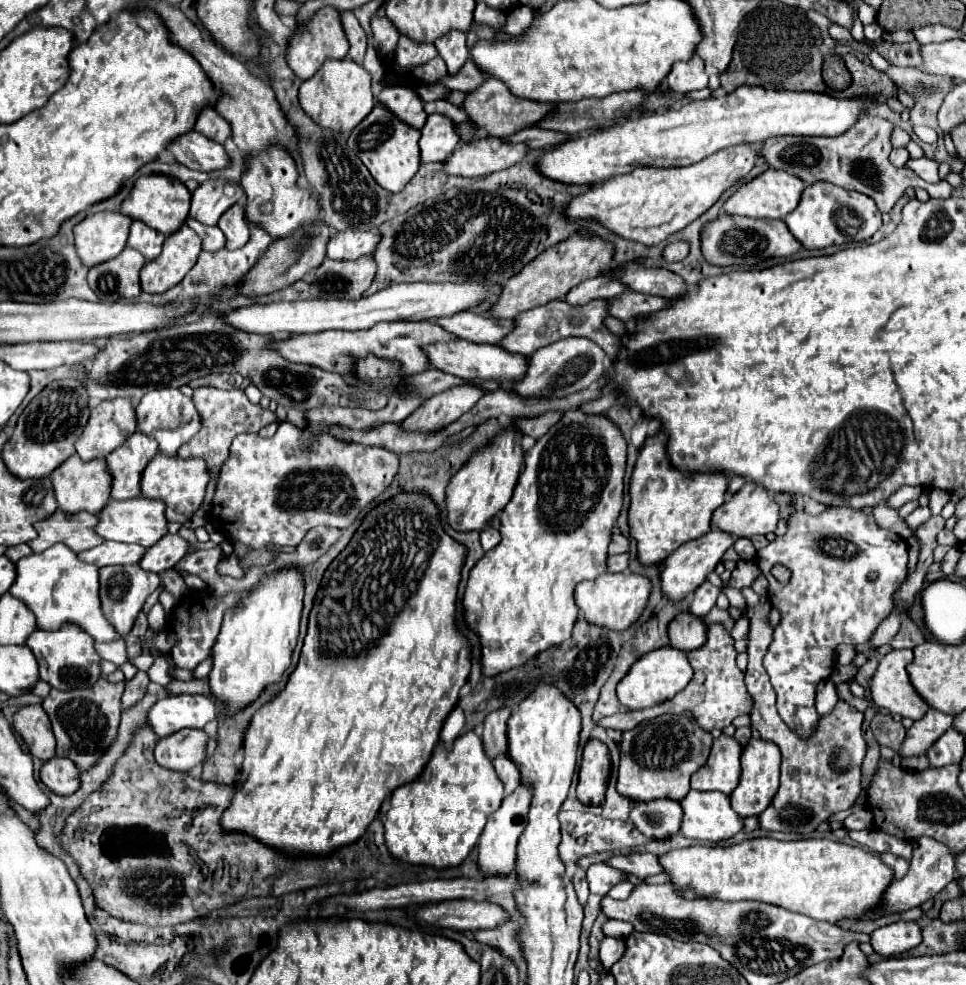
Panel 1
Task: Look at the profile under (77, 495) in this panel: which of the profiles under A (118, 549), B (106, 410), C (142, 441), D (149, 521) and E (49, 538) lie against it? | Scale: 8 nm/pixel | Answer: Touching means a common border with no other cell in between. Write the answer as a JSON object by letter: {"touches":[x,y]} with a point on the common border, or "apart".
{"A":"apart","B":{"touches":[88,460]},"C":{"touches":[110,476]},"D":{"touches":[104,505]},"E":{"touches":[76,513]}}

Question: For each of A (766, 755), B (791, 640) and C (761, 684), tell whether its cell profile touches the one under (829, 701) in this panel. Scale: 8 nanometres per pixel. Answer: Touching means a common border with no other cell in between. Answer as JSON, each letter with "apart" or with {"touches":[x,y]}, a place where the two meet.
{"A":"apart","B":{"touches":[815,696]},"C":{"touches":[831,710]}}

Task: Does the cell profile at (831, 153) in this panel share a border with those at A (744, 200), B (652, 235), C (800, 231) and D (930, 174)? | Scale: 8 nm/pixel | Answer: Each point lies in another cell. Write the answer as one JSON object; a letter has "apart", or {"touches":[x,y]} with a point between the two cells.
{"A":{"touches":[790,173]},"B":{"touches":[760,152]},"C":{"touches":[850,190]},"D":{"touches":[920,175]}}

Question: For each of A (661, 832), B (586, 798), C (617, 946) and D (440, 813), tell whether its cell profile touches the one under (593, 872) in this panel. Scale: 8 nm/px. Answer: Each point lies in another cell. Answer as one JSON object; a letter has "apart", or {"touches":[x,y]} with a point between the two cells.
{"A":"apart","B":"apart","C":"apart","D":"apart"}

